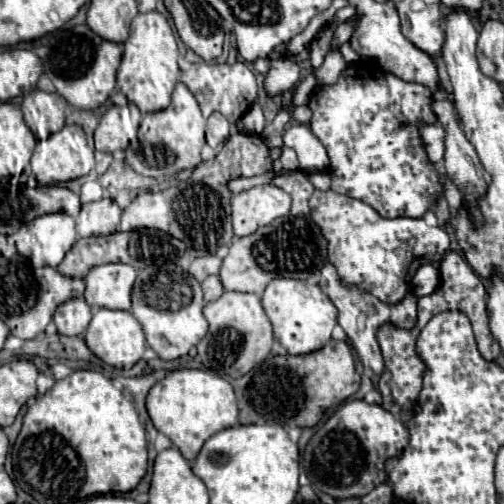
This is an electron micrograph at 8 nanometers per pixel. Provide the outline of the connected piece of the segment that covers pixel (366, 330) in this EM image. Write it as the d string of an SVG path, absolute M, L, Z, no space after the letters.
M324 263L320 269L320 289L330 297L330 301L338 307L338 325L346 331L352 347L356 349L360 361L364 367L370 367L374 373L382 373L384 369L384 357L376 339L376 333L382 325L392 323L396 327L414 327L416 325L416 297L412 293L406 295L406 301L402 305L382 305L376 297L370 297L370 293L362 293L360 289L346 289L340 285L336 277L336 269L332 263Z

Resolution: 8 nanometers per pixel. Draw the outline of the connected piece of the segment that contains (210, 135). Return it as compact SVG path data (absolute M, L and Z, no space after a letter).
M212 113L208 117L208 127L206 127L206 141L216 147L218 143L226 141L228 137L228 129L230 129L230 123L226 121L226 117L222 117L220 113Z

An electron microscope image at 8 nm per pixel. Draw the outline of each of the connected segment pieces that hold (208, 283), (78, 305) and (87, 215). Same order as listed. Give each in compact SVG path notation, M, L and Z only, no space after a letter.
M210 275L208 279L204 279L202 289L204 289L204 301L216 301L224 293L224 287L222 287L218 275Z
M84 297L70 299L62 303L54 313L54 323L58 333L62 335L80 335L88 329L92 319L92 307L86 303Z
M100 199L82 205L80 215L76 217L76 229L80 237L92 235L112 235L120 225L122 209L112 199Z

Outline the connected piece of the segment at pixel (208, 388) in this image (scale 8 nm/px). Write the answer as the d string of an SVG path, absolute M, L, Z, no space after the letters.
M200 369L170 371L150 389L146 409L154 427L164 433L188 461L198 457L208 437L238 423L238 403L232 385L220 375Z

